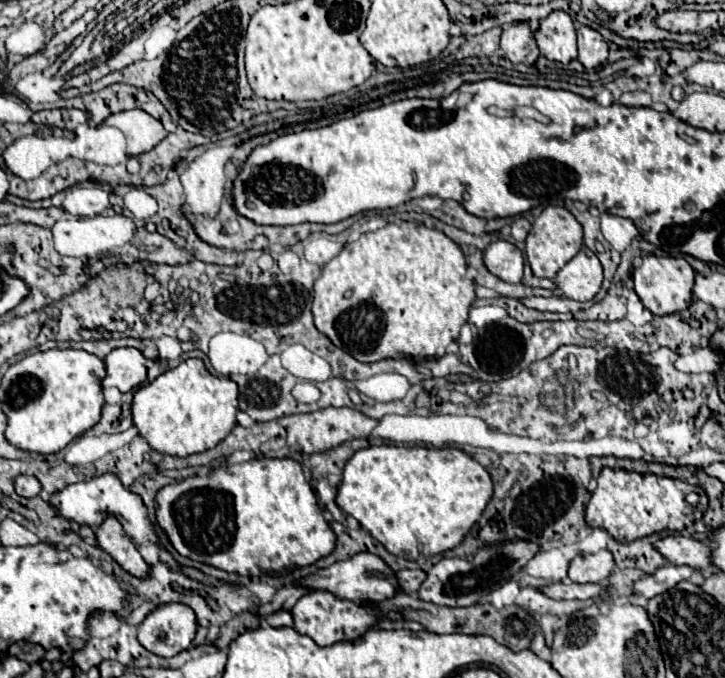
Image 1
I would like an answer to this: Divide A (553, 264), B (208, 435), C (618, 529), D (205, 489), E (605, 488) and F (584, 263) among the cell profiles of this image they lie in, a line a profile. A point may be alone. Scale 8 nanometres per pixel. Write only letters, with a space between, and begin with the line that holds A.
A
B
C E
D
F

